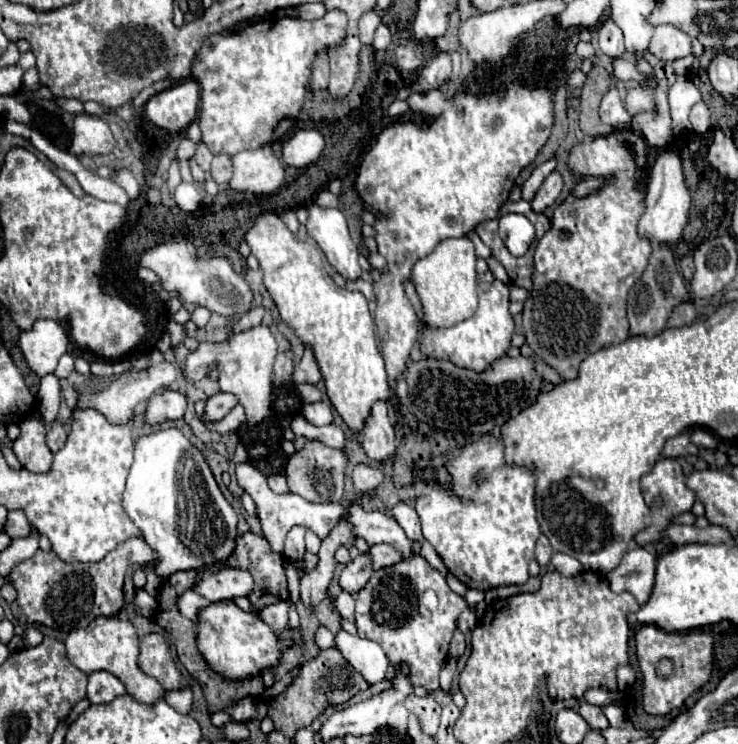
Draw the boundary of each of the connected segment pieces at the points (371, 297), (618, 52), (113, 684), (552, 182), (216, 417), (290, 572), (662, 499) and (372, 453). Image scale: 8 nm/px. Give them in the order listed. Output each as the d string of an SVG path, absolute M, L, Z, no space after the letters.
M355 279L355 281L347 281L347 287L351 289L351 291L359 291L359 293L363 293L365 297L367 297L367 301L375 301L375 293L373 293L373 285L369 283L369 281L365 281L365 279Z
M613 21L607 27L599 27L599 47L611 59L623 57L623 53L625 53L623 33L621 33L621 29Z
M95 671L89 675L87 699L91 703L109 703L123 693L125 693L125 687L115 675L111 675L107 671Z
M553 171L553 173L543 181L541 189L537 191L535 199L531 201L531 207L537 209L539 213L545 211L549 205L555 203L555 199L557 199L559 193L561 193L561 189L563 189L563 177L561 177L559 171Z
M219 391L213 397L209 397L209 401L205 405L205 419L207 421L221 421L237 403L239 403L239 399L233 393Z
M287 561L285 573L287 573L287 583L289 583L291 601L293 601L293 603L297 603L297 601L299 601L299 579L303 577L301 563L299 563L299 561Z
M659 459L655 463L655 467L651 469L651 473L647 473L641 479L641 489L643 489L643 495L645 495L645 503L649 505L651 517L653 517L651 527L641 533L641 537L643 537L641 541L643 543L657 543L657 541L661 541L661 535L669 527L671 519L681 515L681 513L685 513L685 511L691 511L691 507L693 507L693 503L697 499L695 493L691 489L687 489L683 469L681 469L681 465L675 459Z
M377 401L371 407L371 413L365 421L363 429L363 447L369 455L369 459L381 463L381 461L393 461L395 457L395 433L393 423L389 419L389 407L385 401Z

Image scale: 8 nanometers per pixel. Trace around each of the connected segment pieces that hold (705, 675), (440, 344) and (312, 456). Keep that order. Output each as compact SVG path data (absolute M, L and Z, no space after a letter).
M643 625L637 635L637 659L643 673L643 709L649 715L667 715L711 677L713 639L703 631L669 633L655 625Z
M487 271L477 275L477 289L479 289L479 307L471 319L461 321L447 329L433 329L423 333L421 351L427 357L447 359L453 361L457 367L467 367L479 373L489 363L505 355L505 351L511 345L511 335L515 331L515 323L509 313L509 285L495 279L493 273Z
M311 439L303 445L303 449L295 451L285 467L285 477L289 483L289 491L301 495L307 501L313 503L325 503L325 501L341 501L343 497L343 479L345 479L345 467L349 463L349 457L345 449L333 449L321 443L319 439Z

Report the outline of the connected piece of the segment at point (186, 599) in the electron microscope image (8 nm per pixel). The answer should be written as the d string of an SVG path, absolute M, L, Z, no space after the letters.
M187 589L183 595L177 597L177 609L183 617L189 619L197 619L197 609L203 609L205 605L209 605L211 601L205 601L205 597L193 593L193 589Z

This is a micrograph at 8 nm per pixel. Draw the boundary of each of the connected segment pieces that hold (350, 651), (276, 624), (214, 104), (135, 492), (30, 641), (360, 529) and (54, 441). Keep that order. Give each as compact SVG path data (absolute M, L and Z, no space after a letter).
M337 631L337 649L341 655L365 677L367 683L377 683L385 679L385 653L383 649L359 635L349 635L347 631Z
M279 601L279 603L273 603L273 605L267 605L267 607L259 609L261 619L263 619L265 623L273 625L273 629L277 629L277 633L285 631L285 627L287 627L287 623L289 623L287 613L289 613L287 601Z
M331 9L313 21L281 17L247 25L237 33L207 35L195 55L191 77L201 87L197 125L211 153L233 155L283 139L311 91L309 77L315 55L343 45L345 29L347 15Z
M155 429L137 439L135 461L129 469L127 487L123 491L123 509L143 531L143 539L159 551L159 561L151 565L151 569L161 577L169 577L185 569L197 569L197 565L205 565L205 561L225 561L229 553L233 553L233 541L237 537L237 513L223 497L203 453L189 441L189 435L183 429Z
M35 627L25 629L25 633L23 633L23 643L25 643L25 647L35 647L35 645L39 645L41 641L43 641L43 633L41 633L39 629L35 629Z
M353 509L349 517L353 517L353 527L357 529L357 537L365 537L369 545L375 543L393 545L403 559L415 555L413 541L405 535L399 523L395 519L389 519L385 513L369 511L369 509Z
M53 421L47 427L47 445L53 453L57 453L57 449L61 449L61 445L65 443L65 437L67 437L67 429L63 427L63 423Z

